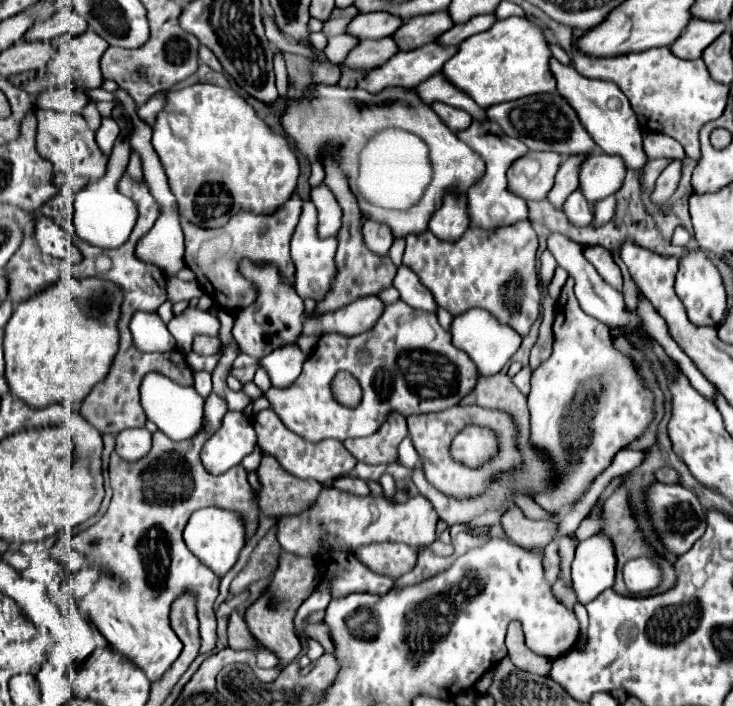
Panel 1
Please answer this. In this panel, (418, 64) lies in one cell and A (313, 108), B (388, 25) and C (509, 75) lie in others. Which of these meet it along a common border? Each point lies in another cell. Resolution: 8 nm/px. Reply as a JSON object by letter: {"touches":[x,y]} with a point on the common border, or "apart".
{"A":{"touches":[373,94]},"B":"apart","C":{"touches":[450,57]}}

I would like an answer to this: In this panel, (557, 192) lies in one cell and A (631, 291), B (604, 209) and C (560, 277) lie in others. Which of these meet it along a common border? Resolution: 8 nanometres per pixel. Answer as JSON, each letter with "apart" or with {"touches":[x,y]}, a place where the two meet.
{"A":"apart","B":"apart","C":"apart"}

